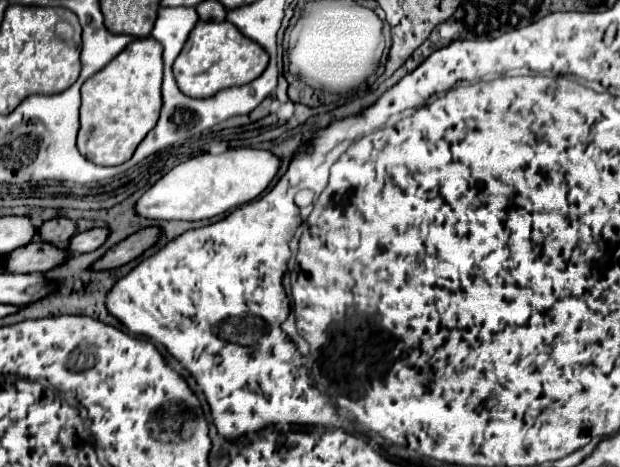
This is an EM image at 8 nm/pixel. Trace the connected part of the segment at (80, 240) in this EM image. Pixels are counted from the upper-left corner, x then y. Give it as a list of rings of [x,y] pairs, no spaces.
[[[92,228],[92,230],[86,230],[82,234],[76,234],[72,240],[70,240],[70,246],[68,250],[72,254],[84,254],[84,252],[94,252],[98,250],[106,238],[110,236],[110,230],[108,228]]]

